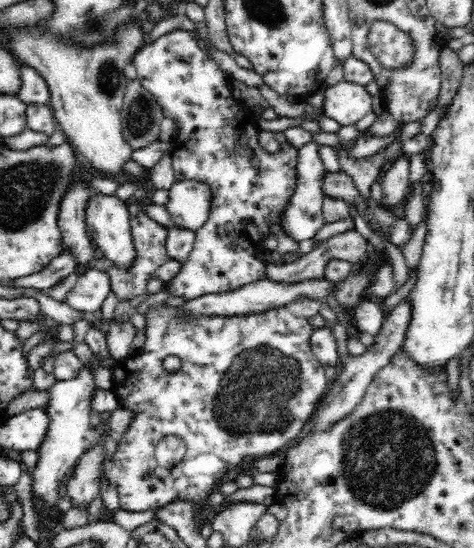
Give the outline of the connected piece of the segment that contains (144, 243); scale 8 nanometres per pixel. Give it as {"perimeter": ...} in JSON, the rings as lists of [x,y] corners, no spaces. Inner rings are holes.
{"perimeter":[[[142,209],[138,215],[130,218],[133,242],[137,251],[137,258],[134,265],[129,271],[120,271],[116,266],[111,265],[107,274],[111,279],[111,291],[116,294],[116,300],[118,302],[127,301],[128,303],[135,297],[144,295],[147,292],[147,283],[153,279],[152,275],[156,270],[164,265],[167,261],[170,261],[170,256],[167,254],[166,241],[169,230],[166,227],[162,227],[148,217],[145,209]]]}

